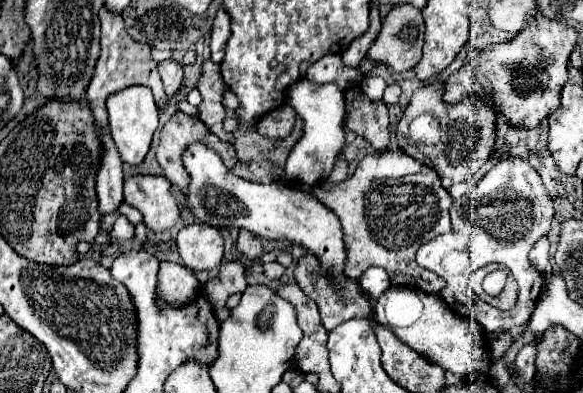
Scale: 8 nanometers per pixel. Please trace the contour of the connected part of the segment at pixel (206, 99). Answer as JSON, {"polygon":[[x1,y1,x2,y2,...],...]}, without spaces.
{"polygon":[[205,59,201,65,201,79,197,83,197,89,203,95,203,103,199,105,201,121,209,127,211,133,215,133,221,141,233,143,235,137,229,135,223,129,223,119,225,119,225,107,223,107,223,93,225,93,225,83,221,76,220,65,211,63,211,59]]}

